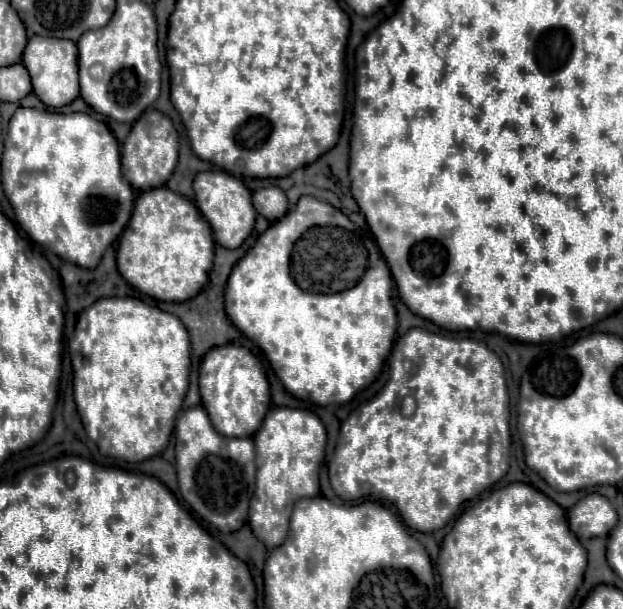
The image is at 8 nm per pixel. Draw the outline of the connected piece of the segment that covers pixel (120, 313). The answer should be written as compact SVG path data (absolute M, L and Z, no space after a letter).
M102 298L84 314L82 324L69 340L74 370L74 400L86 434L98 444L104 456L126 462L142 462L160 454L174 428L176 414L188 390L190 338L178 316L148 306L138 298Z

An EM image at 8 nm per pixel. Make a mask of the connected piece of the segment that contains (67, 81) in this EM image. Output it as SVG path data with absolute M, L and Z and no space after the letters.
M30 36L24 50L24 66L32 78L32 92L50 108L62 108L78 98L78 50L74 42L60 38Z

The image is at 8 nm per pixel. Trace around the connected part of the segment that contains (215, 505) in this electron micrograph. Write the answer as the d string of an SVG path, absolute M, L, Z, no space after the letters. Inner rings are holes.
M202 406L184 410L176 420L176 476L184 502L220 532L242 528L248 516L248 502L254 490L254 442L252 438L224 438L214 430ZM224 446L234 446L224 454Z

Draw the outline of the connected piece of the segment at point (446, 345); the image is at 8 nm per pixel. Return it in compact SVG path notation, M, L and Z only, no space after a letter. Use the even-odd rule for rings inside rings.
M412 328L392 350L390 378L384 388L342 422L334 458L328 464L330 484L346 502L358 500L360 496L374 496L392 502L406 526L420 532L434 532L456 514L462 502L478 496L508 472L508 418L510 410L504 368L498 356L484 342L472 338L454 340ZM408 396L416 402L412 414L402 412L402 404Z

